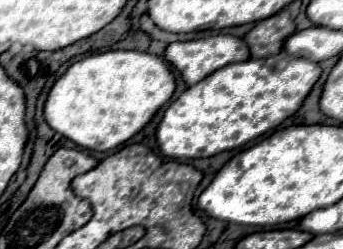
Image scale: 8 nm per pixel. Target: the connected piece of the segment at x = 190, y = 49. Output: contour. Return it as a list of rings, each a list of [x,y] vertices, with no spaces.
[[[215,34],[215,36],[207,36],[207,38],[199,38],[199,40],[173,42],[165,50],[165,60],[171,62],[181,72],[187,86],[193,86],[195,82],[203,80],[211,72],[215,72],[215,70],[231,64],[231,62],[241,62],[247,58],[249,58],[247,44],[241,38],[231,36],[231,34]]]

